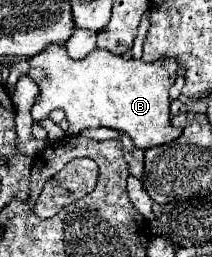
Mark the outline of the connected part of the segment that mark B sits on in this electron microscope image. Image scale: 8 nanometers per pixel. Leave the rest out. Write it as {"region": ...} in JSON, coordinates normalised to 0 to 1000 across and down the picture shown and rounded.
{"region":[[[231,171],[203,202],[165,210],[137,241],[137,296],[156,319],[184,335],[184,374],[146,420],[156,467],[203,467],[231,451],[241,428],[288,420],[316,451],[325,479],[321,525],[373,525],[401,498],[458,498],[458,490],[505,490],[561,514],[590,514],[618,529],[627,560],[646,576],[722,576],[788,560],[844,529],[825,498],[797,482],[797,342],[835,304],[835,241],[816,226],[788,233],[731,233],[731,241],[675,241],[608,226],[590,233],[580,218],[542,218],[505,195],[448,195],[392,233],[344,233],[316,218],[316,195],[297,171]]]}

